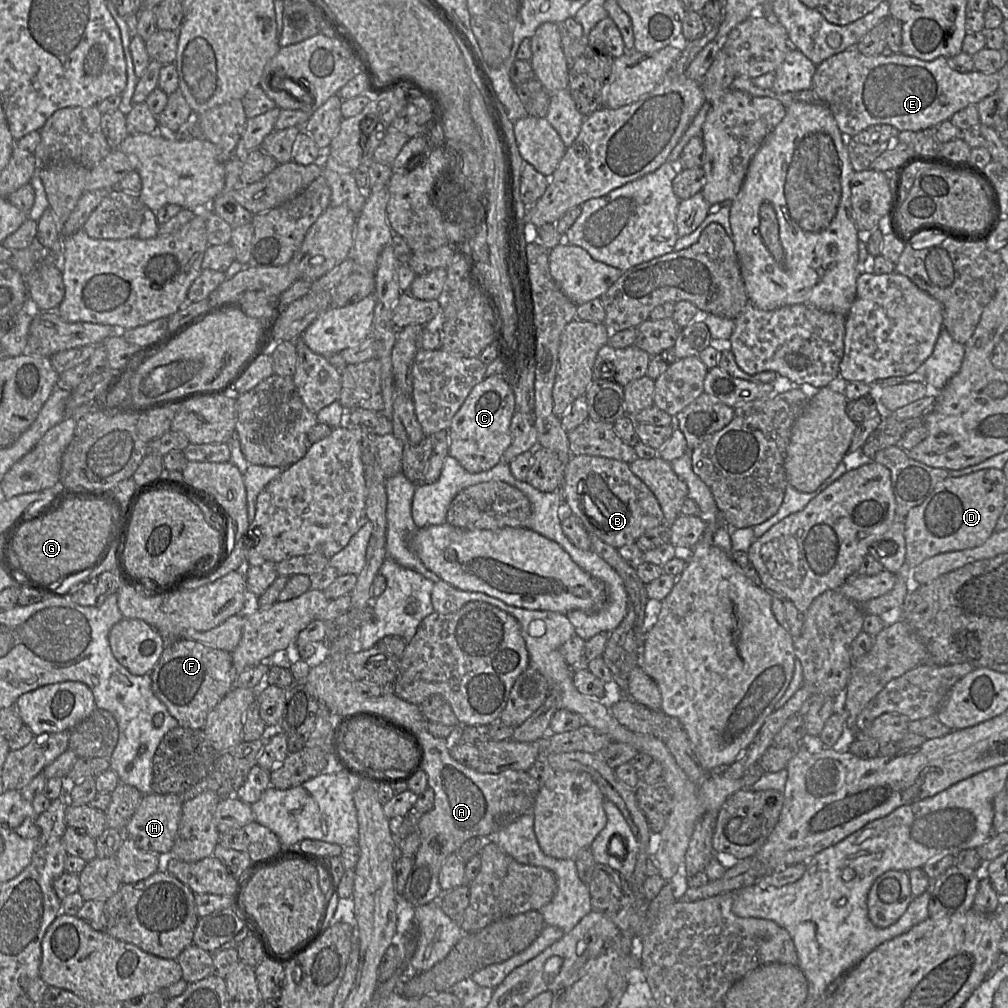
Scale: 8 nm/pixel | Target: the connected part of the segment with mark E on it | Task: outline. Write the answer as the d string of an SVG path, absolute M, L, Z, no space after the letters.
M856 48L824 60L812 78L813 92L829 107L845 137L854 137L876 124L891 125L899 131L937 127L961 109L994 94L998 85L998 72L960 73L950 67L945 57L924 61L902 53L865 56Z

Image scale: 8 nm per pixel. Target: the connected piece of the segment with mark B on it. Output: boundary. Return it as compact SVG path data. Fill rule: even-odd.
M589 455L572 456L567 466L565 467L562 492L564 496L564 507L568 508L568 512L576 516L581 521L581 524L589 532L589 534L596 535L603 542L616 549L619 549L627 544L635 543L636 540L647 530L655 528L664 522L664 514L662 508L653 492L635 474L632 473L629 464L622 461ZM588 500L591 500L593 502L593 504L591 504L591 506L593 507L593 514L590 514L589 511L586 509L586 501Z

